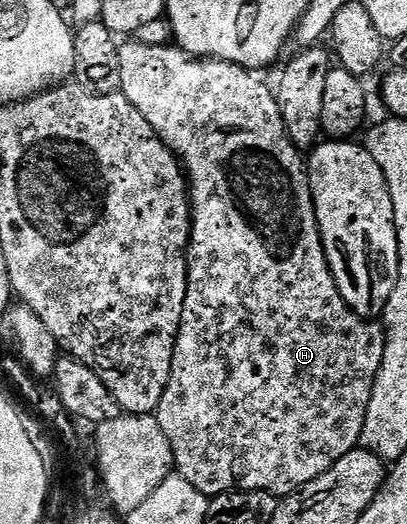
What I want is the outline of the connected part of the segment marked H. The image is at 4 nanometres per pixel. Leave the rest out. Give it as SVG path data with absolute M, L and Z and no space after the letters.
M127 40L120 45L119 55L121 56L121 92L129 100L129 104L133 104L133 108L137 108L137 112L141 112L141 116L145 116L145 120L149 120L149 124L155 129L155 135L179 159L189 179L189 197L191 200L191 244L187 248L185 308L181 312L179 334L175 337L175 355L173 356L173 368L169 376L169 384L161 396L161 404L153 417L159 421L161 430L165 432L165 436L169 440L171 451L175 457L174 469L177 471L178 477L189 480L189 484L193 484L193 488L197 488L202 494L214 496L216 494L229 494L232 490L253 490L256 492L266 492L268 495L279 494L278 496L294 494L296 490L301 489L305 484L317 480L317 476L329 472L329 468L333 468L333 464L337 464L337 460L341 460L341 456L345 456L349 451L356 449L360 445L359 437L362 436L363 429L368 429L369 426L367 409L369 408L371 393L375 387L375 377L379 375L379 369L385 356L387 331L378 321L357 316L357 312L353 312L349 308L349 304L345 304L345 300L341 296L341 292L337 288L335 281L329 280L327 257L323 251L323 238L319 235L319 221L315 215L315 202L311 199L311 183L307 181L305 158L304 155L299 155L300 147L291 141L289 132L285 128L285 120L281 116L279 102L275 98L275 90L272 87L267 87L266 80L262 78L264 75L258 70L247 70L243 66L238 66L232 62L223 62L219 58L196 58L195 55L187 54L174 44L158 46L157 44L143 44L136 40Z

